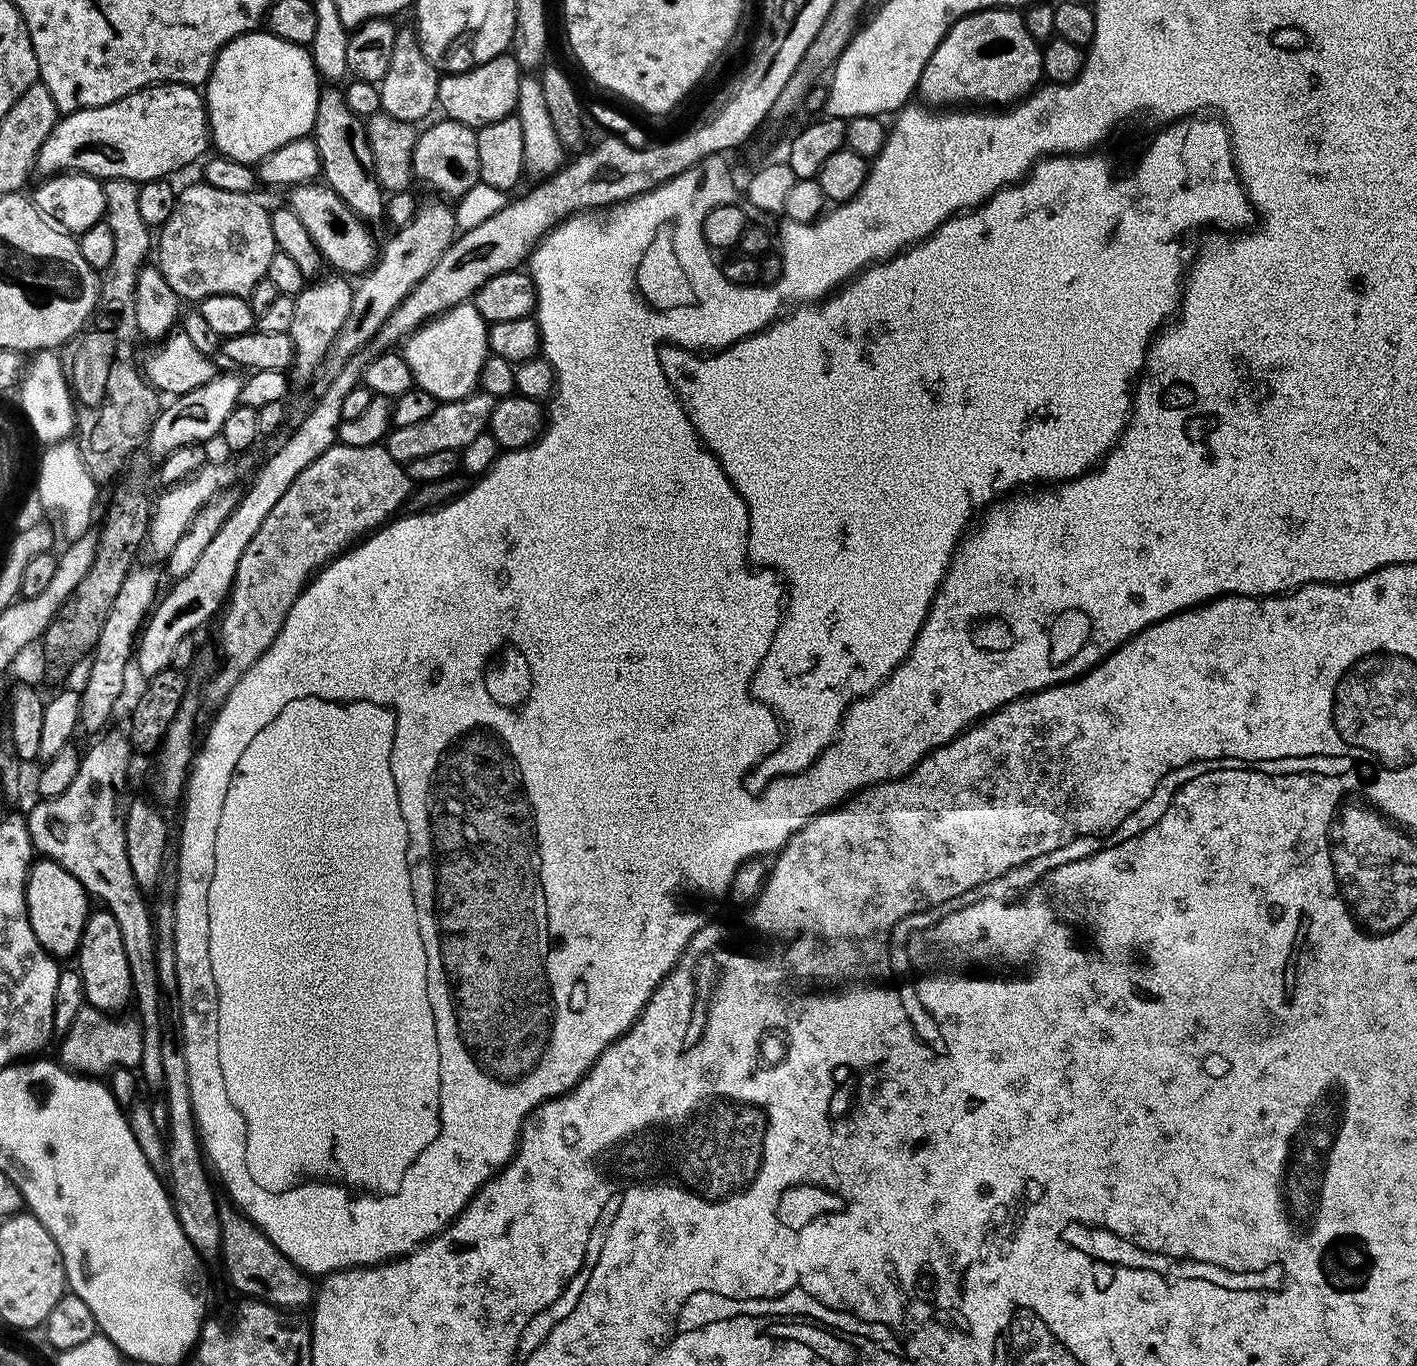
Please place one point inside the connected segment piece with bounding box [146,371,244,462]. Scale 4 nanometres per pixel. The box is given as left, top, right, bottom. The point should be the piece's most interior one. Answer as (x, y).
(195, 417)

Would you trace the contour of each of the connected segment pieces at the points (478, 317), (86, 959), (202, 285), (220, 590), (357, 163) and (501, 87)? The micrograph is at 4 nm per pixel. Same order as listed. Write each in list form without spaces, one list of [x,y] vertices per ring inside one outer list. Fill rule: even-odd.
[[[469,302],[446,310],[442,315],[435,316],[433,320],[410,333],[403,341],[402,355],[410,366],[415,387],[426,390],[426,394],[430,394],[438,402],[461,400],[477,391],[482,366],[490,355],[488,351],[489,327],[488,321],[482,318],[482,314],[478,314],[475,303]]]
[[[107,910],[89,911],[88,921],[82,930],[80,945],[76,947],[74,957],[74,968],[80,973],[82,986],[84,987],[84,998],[87,1007],[97,1008],[109,1014],[120,1014],[124,1008],[133,1003],[132,979],[130,978],[130,962],[126,962],[126,945],[122,943],[122,930],[118,926],[114,913]]]
[[[205,182],[179,189],[174,214],[170,214],[170,218],[158,232],[158,267],[162,278],[170,282],[170,290],[174,290],[181,301],[199,302],[214,294],[234,294],[247,298],[254,286],[267,277],[270,258],[274,258],[278,249],[274,242],[274,230],[270,227],[272,213],[267,207],[264,209],[255,198],[252,194],[215,189]]]
[[[363,355],[351,356],[338,370],[334,382],[326,386],[326,394],[315,397],[316,405],[305,411],[304,419],[295,425],[296,429],[288,436],[288,441],[269,458],[253,478],[248,490],[243,491],[235,509],[218,530],[208,547],[196,561],[188,574],[178,578],[172,588],[163,593],[157,601],[138,637],[134,652],[134,662],[145,679],[153,677],[159,671],[171,667],[173,656],[182,639],[193,635],[194,630],[219,613],[227,601],[228,592],[232,588],[234,574],[237,573],[238,562],[242,551],[250,544],[250,539],[258,532],[270,510],[274,510],[278,498],[286,494],[290,482],[314,462],[314,458],[322,458],[326,450],[337,443],[336,431],[342,423],[342,401],[346,394],[354,390],[364,375],[366,363]]]
[[[328,86],[321,91],[311,135],[318,146],[323,183],[333,188],[344,205],[361,220],[373,222],[379,216],[381,219],[386,212],[386,193],[376,177],[368,130],[362,117],[346,106],[339,87]]]
[[[505,54],[490,58],[490,62],[478,64],[459,74],[441,75],[436,102],[447,119],[457,120],[477,130],[490,122],[513,115],[518,102],[518,86],[522,69],[515,56]]]

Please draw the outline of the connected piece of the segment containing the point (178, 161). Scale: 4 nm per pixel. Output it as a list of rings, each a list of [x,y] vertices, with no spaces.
[[[154,84],[150,88],[143,88],[134,94],[126,94],[126,98],[118,98],[118,102],[110,102],[106,106],[98,106],[97,108],[87,108],[86,110],[78,110],[61,115],[57,119],[54,130],[50,130],[50,134],[46,138],[46,142],[42,142],[42,150],[38,150],[38,158],[36,159],[35,171],[41,172],[41,177],[59,176],[61,172],[81,172],[87,176],[93,176],[95,180],[134,180],[143,182],[145,180],[162,180],[171,177],[171,172],[180,172],[187,164],[192,164],[207,148],[210,148],[210,129],[208,126],[208,110],[206,100],[203,95],[200,96],[195,87],[191,84]]]

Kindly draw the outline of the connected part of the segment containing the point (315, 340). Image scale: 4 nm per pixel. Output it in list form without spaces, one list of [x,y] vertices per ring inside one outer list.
[[[331,275],[311,281],[294,298],[293,321],[290,322],[290,330],[287,333],[294,348],[294,361],[290,368],[292,374],[294,372],[295,376],[304,382],[313,378],[317,369],[320,368],[334,338],[342,328],[342,323],[346,320],[346,315],[350,312],[353,283],[343,275]]]

